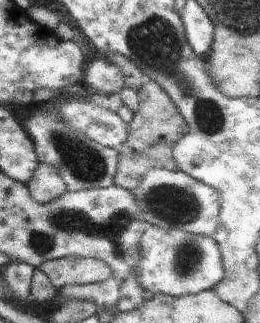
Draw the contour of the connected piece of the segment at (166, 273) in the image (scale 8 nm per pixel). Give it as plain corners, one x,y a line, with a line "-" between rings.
148,226
139,241
141,259
135,266
141,287
154,294
191,296
212,290
222,281
225,271
223,257
214,238
185,232
181,229
162,229

